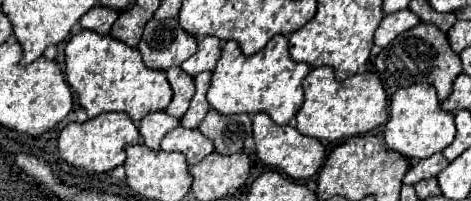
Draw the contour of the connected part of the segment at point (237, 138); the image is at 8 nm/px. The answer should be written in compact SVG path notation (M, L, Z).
M209 110L205 120L199 124L199 132L213 140L219 154L237 154L245 148L245 140L251 138L251 116L219 116L219 112Z

